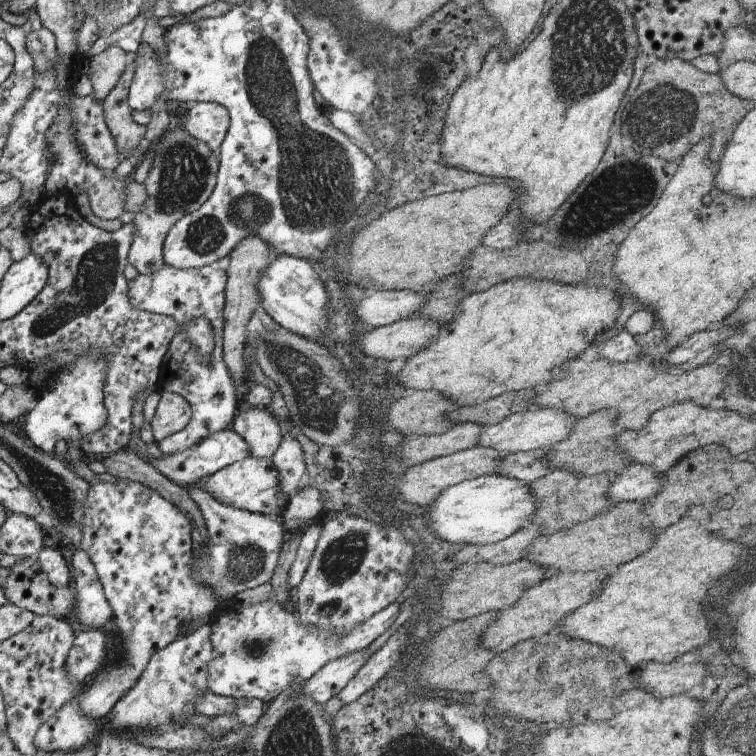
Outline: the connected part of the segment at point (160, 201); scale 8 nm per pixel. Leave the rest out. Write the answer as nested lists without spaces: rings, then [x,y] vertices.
[[[172,126],[163,138],[153,146],[154,161],[145,180],[148,198],[141,213],[136,213],[134,244],[127,258],[140,275],[152,276],[166,264],[163,245],[167,234],[182,217],[197,211],[211,198],[218,184],[219,161],[211,148],[188,131]]]

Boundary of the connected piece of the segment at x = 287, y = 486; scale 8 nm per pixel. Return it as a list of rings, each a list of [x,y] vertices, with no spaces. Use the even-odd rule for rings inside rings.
[[[284,431],[272,460],[276,470],[279,470],[281,495],[290,498],[292,494],[300,490],[299,485],[306,473],[302,445],[297,438]]]

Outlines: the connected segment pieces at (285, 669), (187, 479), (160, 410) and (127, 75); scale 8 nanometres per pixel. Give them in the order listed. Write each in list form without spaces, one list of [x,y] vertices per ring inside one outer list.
[[[273,598],[253,605],[236,604],[210,623],[215,657],[208,665],[209,690],[215,695],[238,700],[250,698],[270,703],[292,678],[298,676],[301,682],[307,682],[327,662],[366,649],[394,624],[399,612],[400,603],[393,602],[366,622],[356,625],[347,635],[340,635],[311,624],[303,625],[297,614],[290,614]]]
[[[226,429],[222,432],[211,434],[189,449],[174,453],[173,455],[166,455],[166,458],[162,458],[162,460],[155,459],[148,455],[142,456],[171,481],[188,489],[189,486],[199,484],[205,478],[211,477],[214,473],[218,473],[219,470],[223,469],[225,466],[234,464],[236,461],[241,461],[250,454],[251,447],[246,440],[234,429]]]
[[[172,391],[161,392],[156,414],[151,420],[155,442],[180,432],[190,422],[191,416],[191,404],[181,394]]]
[[[130,63],[120,77],[119,83],[103,100],[102,105],[106,115],[107,125],[118,143],[120,154],[124,158],[133,152],[140,140],[144,138],[146,127],[138,124],[131,115],[134,110],[128,102],[129,88],[135,73],[135,63]]]

